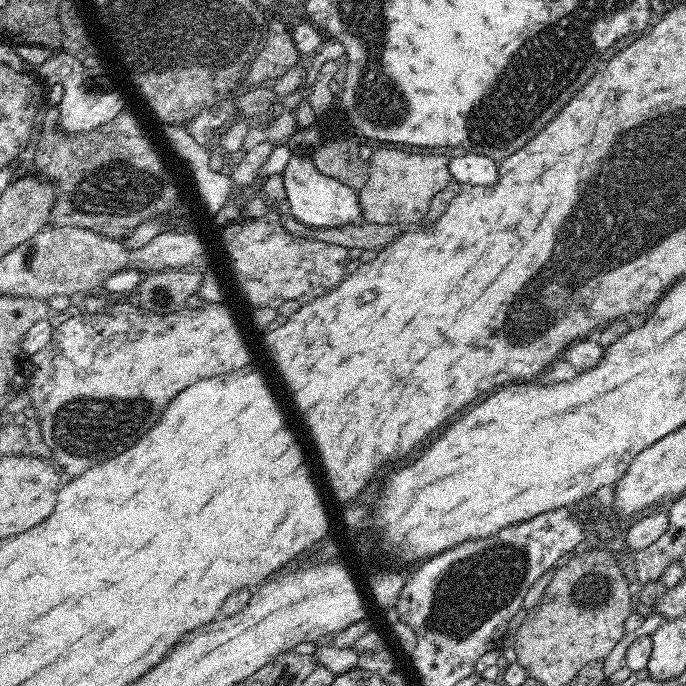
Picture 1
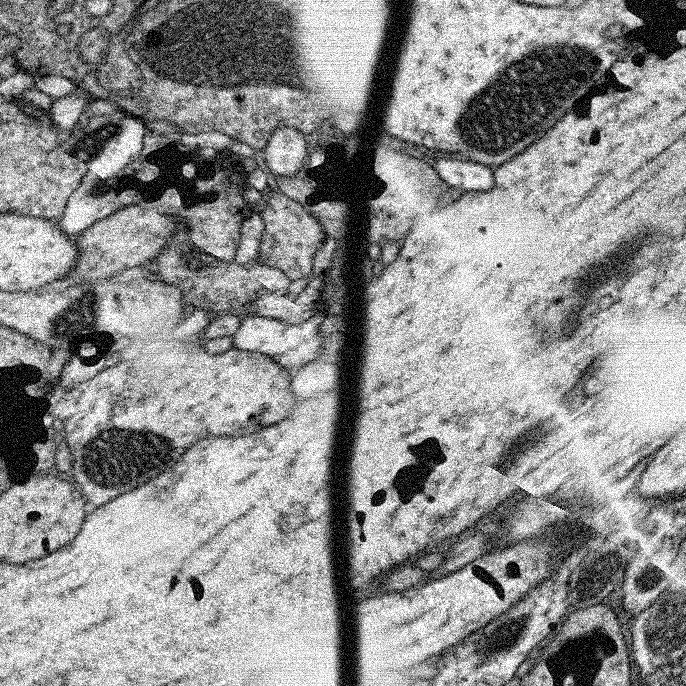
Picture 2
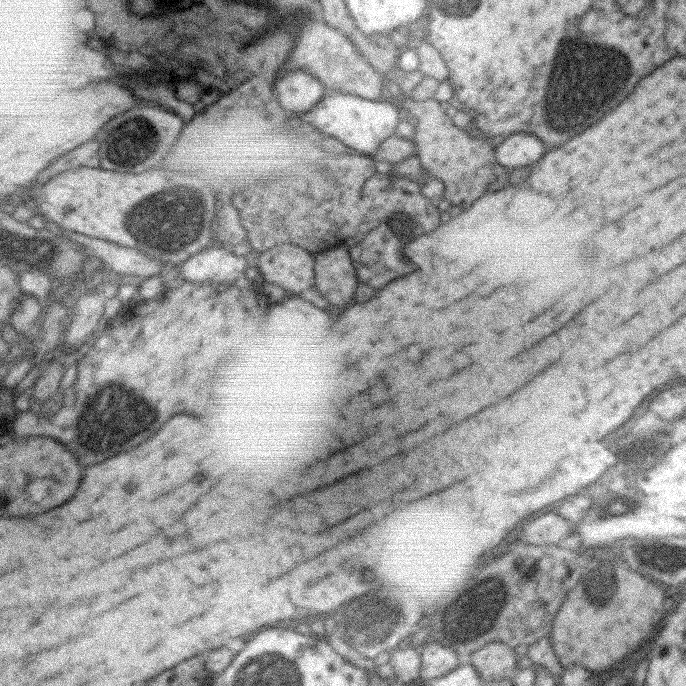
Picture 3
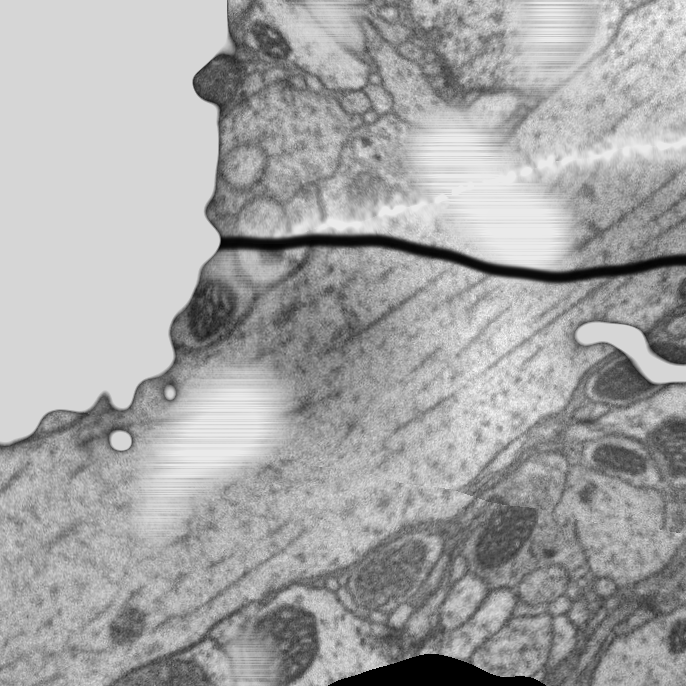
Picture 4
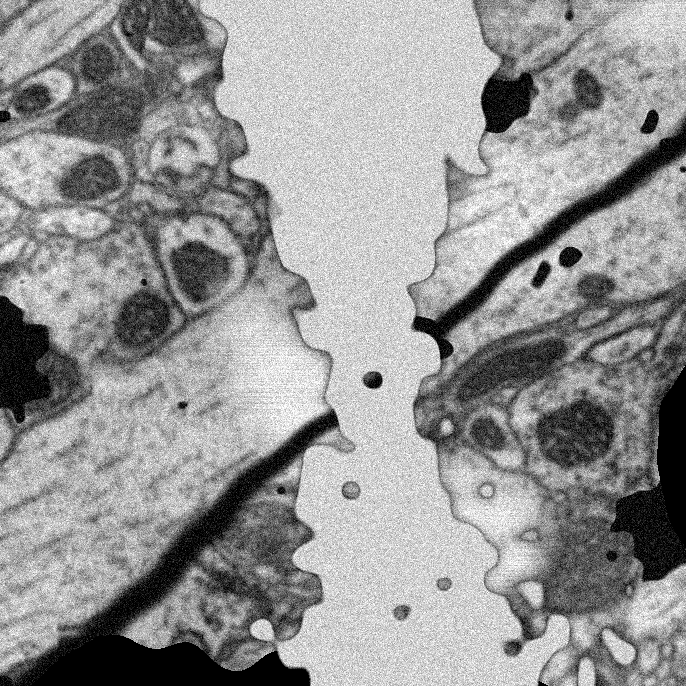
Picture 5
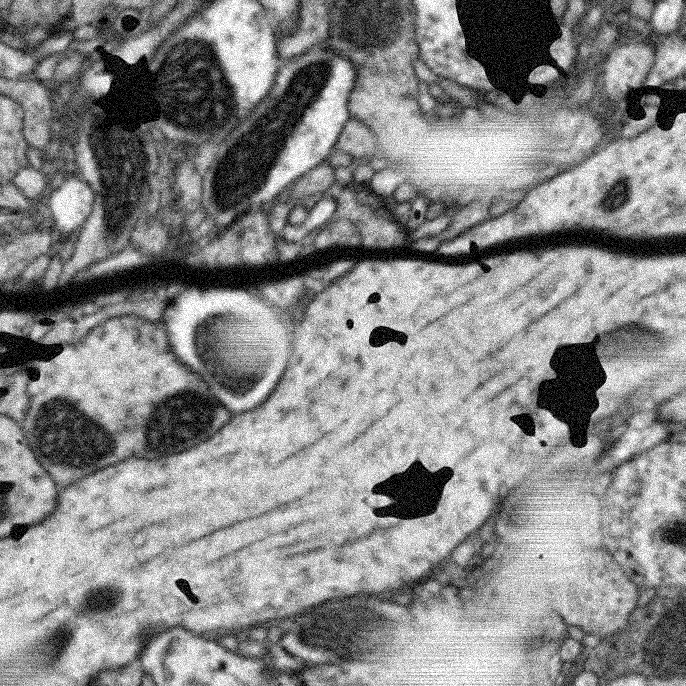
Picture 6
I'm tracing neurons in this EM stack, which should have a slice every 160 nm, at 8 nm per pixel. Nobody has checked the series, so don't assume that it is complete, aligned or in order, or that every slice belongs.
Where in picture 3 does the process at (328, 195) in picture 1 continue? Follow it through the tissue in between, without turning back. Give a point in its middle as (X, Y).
(362, 123)

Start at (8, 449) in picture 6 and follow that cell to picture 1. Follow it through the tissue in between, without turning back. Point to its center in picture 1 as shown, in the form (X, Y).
(9, 496)

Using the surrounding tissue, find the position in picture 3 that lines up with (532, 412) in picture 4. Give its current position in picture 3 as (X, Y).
(540, 500)

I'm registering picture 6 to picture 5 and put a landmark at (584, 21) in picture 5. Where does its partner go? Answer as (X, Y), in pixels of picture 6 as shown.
(618, 126)

